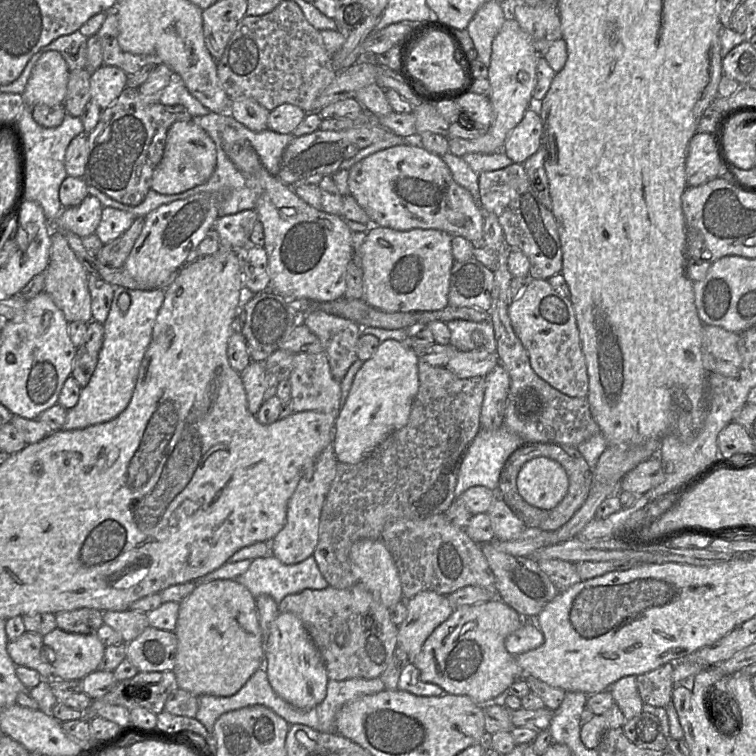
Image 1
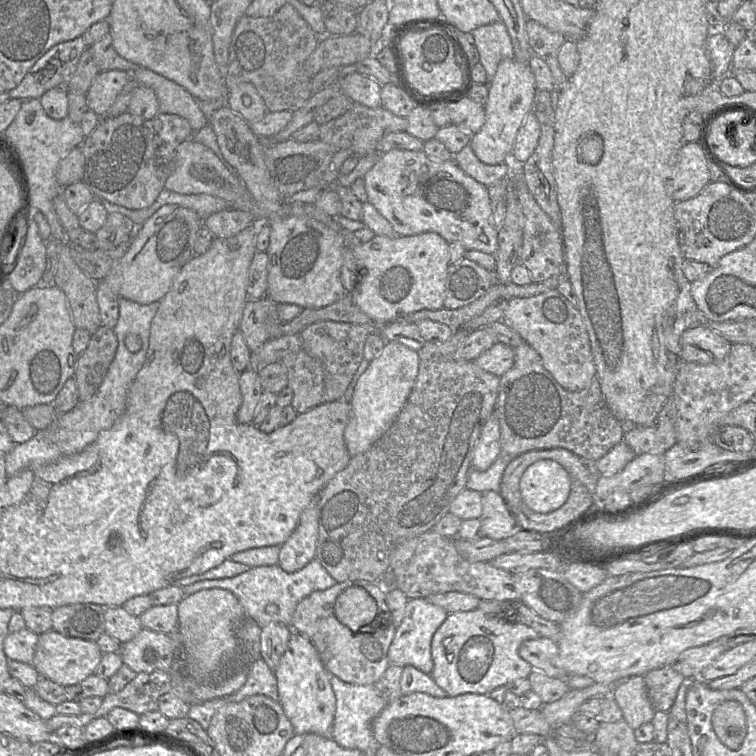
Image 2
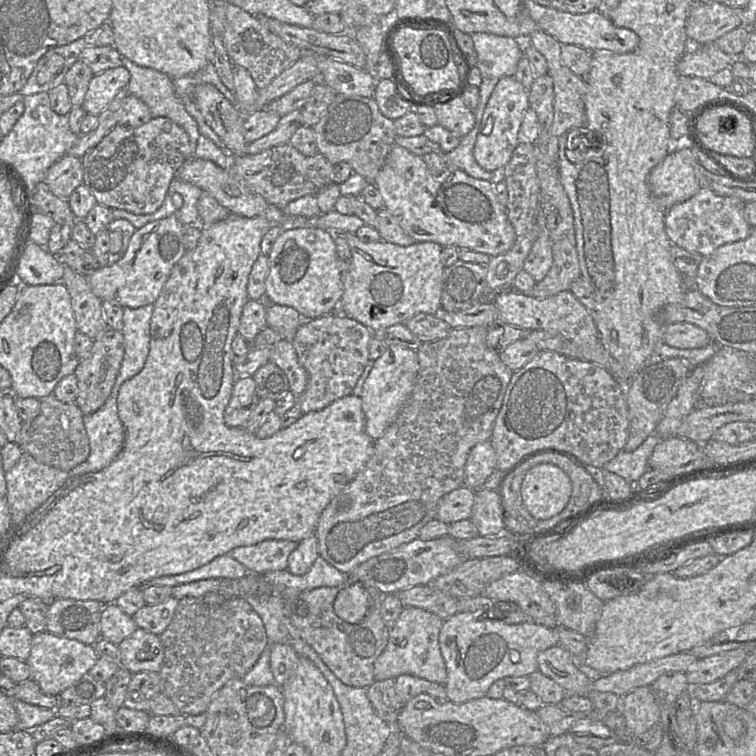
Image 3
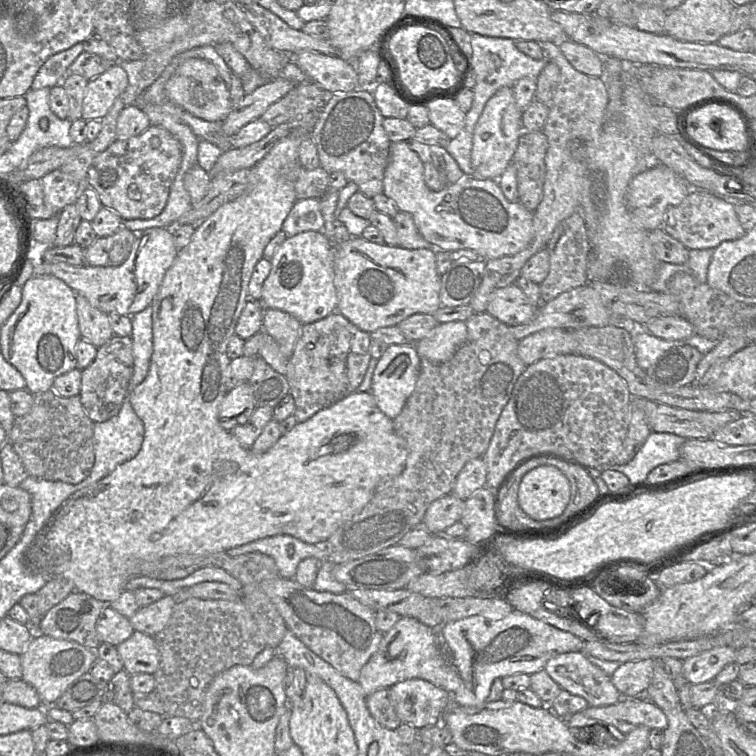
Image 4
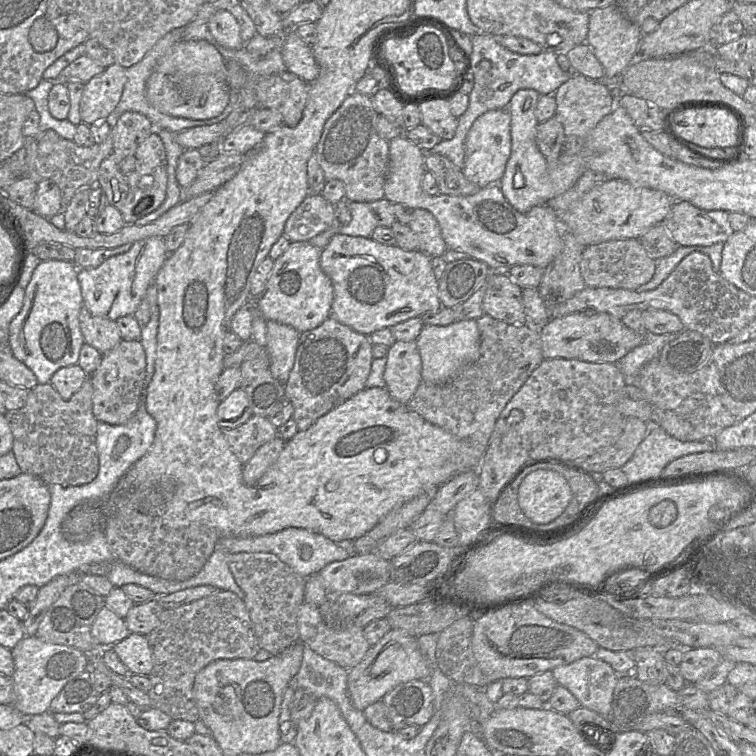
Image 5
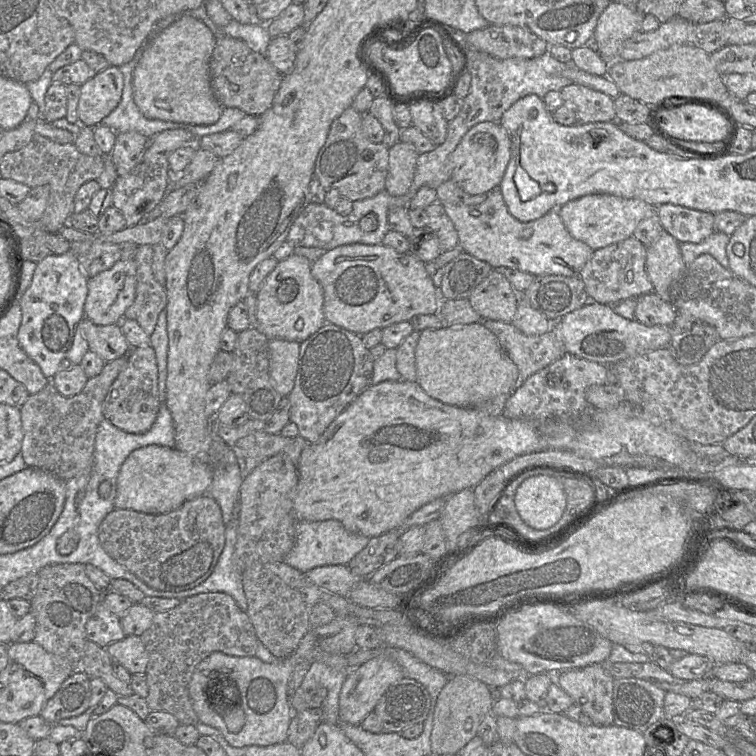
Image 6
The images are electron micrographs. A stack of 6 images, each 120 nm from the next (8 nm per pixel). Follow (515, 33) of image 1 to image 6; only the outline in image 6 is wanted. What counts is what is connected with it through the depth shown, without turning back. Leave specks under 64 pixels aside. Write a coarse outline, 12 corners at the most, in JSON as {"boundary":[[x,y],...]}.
{"boundary":[[499,122],[473,126],[451,154],[451,180],[488,194],[511,140]]}

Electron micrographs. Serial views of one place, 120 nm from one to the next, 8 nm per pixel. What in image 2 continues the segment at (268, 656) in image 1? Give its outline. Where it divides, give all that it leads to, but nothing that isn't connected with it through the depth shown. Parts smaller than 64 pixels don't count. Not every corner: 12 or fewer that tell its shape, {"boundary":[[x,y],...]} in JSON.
{"boundary":[[306,636],[274,674],[294,732],[330,736],[336,697]]}

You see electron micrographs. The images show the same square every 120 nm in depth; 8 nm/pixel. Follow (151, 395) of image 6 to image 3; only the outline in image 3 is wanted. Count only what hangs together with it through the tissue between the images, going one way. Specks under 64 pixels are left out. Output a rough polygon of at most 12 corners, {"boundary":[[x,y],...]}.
{"boundary":[[107,328],[73,372],[84,415],[105,403],[125,341]]}

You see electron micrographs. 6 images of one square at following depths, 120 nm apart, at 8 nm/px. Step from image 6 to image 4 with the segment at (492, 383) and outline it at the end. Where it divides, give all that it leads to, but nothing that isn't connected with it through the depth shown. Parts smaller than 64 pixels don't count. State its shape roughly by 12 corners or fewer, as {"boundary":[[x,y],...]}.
{"boundary":[[465,321],[438,323],[415,343],[420,358],[450,360],[467,338]]}

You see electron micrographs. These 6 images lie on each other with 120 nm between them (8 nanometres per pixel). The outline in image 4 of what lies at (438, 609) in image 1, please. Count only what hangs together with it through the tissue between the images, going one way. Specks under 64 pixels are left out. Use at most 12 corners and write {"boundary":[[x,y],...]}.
{"boundary":[[401,617],[360,672],[366,695],[408,679],[455,692],[437,631]]}

